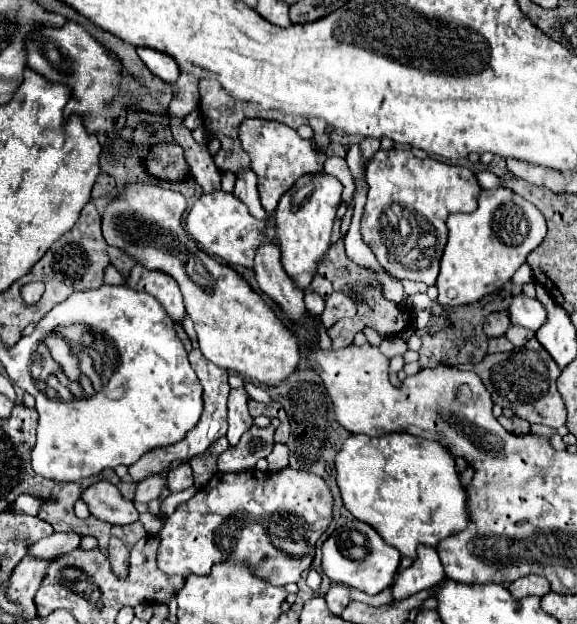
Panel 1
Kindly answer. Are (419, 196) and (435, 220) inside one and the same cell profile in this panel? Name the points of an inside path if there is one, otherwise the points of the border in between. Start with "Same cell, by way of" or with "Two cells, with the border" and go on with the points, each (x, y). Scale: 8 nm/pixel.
Same cell, by way of (424, 209)

